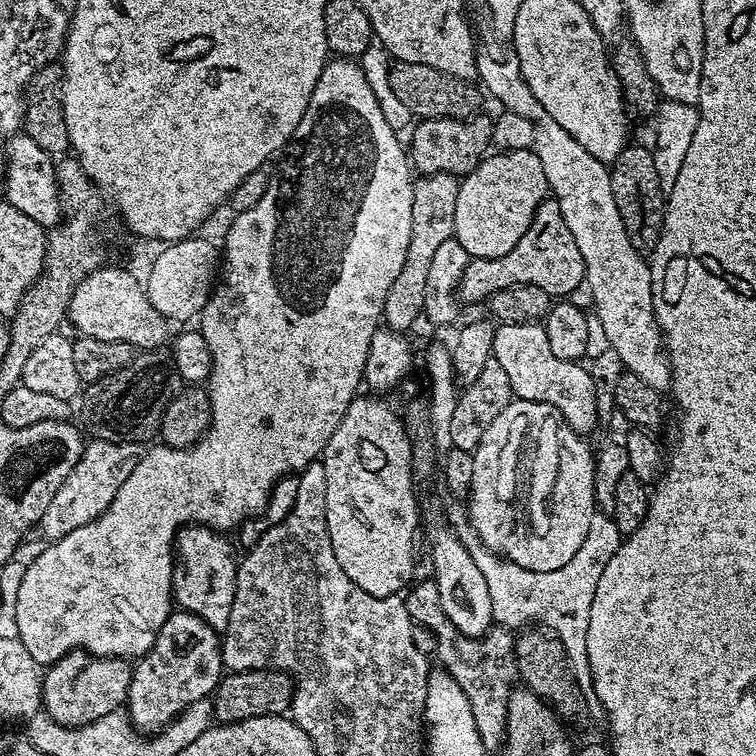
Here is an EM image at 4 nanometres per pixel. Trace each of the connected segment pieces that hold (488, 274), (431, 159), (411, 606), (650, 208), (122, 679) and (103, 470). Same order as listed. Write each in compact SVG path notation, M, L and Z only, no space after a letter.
M546 198L538 206L536 216L530 222L526 234L518 238L518 246L510 250L510 254L502 254L498 258L469 259L466 270L460 279L458 296L461 301L476 304L487 301L489 296L498 294L498 290L513 288L519 284L533 284L553 298L568 298L576 287L585 283L582 253L574 242L574 234L570 234L570 226L560 213L558 202L554 198Z
M477 114L467 120L420 120L412 132L412 141L407 141L406 151L410 164L420 176L430 174L450 174L463 178L479 166L481 160L489 155L492 143L491 115Z
M425 578L421 584L413 583L407 589L404 605L413 625L432 631L436 639L436 656L440 659L439 667L449 672L464 691L482 742L490 750L503 745L508 699L518 684L513 633L505 627L493 626L482 636L462 635L450 618L442 614L442 598L438 594L436 581L431 578Z
M632 142L610 164L610 190L614 190L614 203L618 205L618 214L622 214L622 226L626 226L626 238L630 238L630 246L641 254L650 254L656 249L664 225L666 193L659 184L652 151L651 147L643 148Z
M83 650L67 652L53 664L47 665L46 671L43 673L41 683L43 711L51 720L67 728L81 728L98 722L98 718L106 718L106 714L119 712L127 705L132 670L133 665L127 659L118 656L91 656Z
M89 439L84 446L84 453L78 458L74 470L62 482L58 494L50 498L50 506L46 506L46 514L42 514L38 532L51 542L58 538L66 538L66 534L78 530L78 526L86 526L86 522L94 522L114 502L114 494L118 494L122 482L130 478L134 466L138 466L142 455L139 444L130 442L106 442L105 440Z

